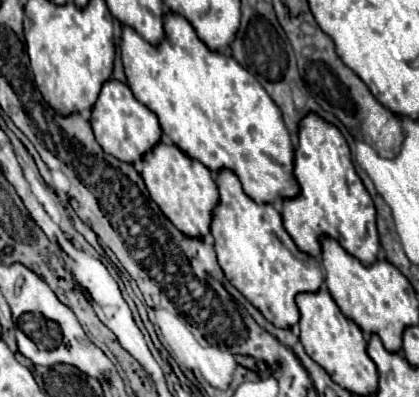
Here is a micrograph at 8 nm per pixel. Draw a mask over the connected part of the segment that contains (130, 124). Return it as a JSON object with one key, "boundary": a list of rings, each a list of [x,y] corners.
{"boundary":[[[108,80],[102,86],[102,92],[92,108],[90,124],[92,124],[92,130],[94,130],[98,144],[108,154],[112,154],[120,162],[128,162],[128,164],[134,164],[146,152],[150,152],[160,142],[160,136],[162,136],[156,114],[150,112],[142,102],[138,102],[134,98],[132,90],[118,80]]]}

